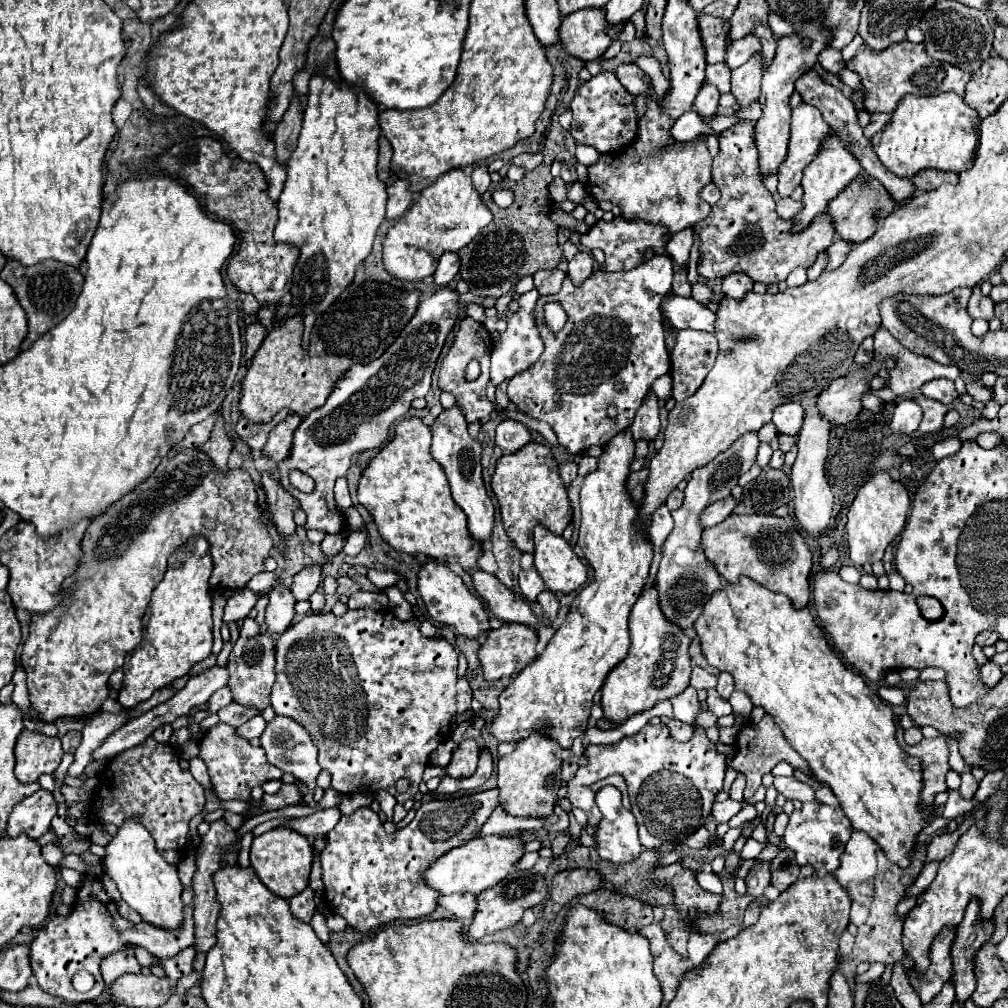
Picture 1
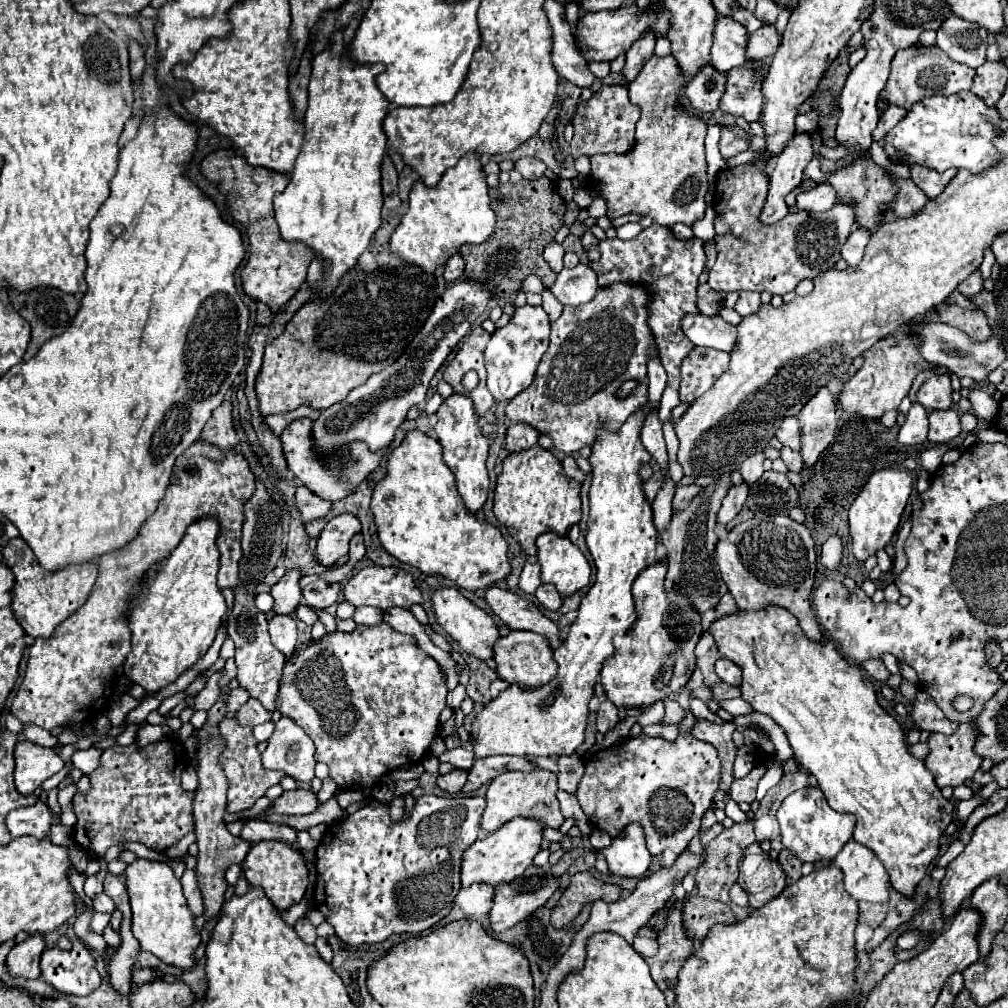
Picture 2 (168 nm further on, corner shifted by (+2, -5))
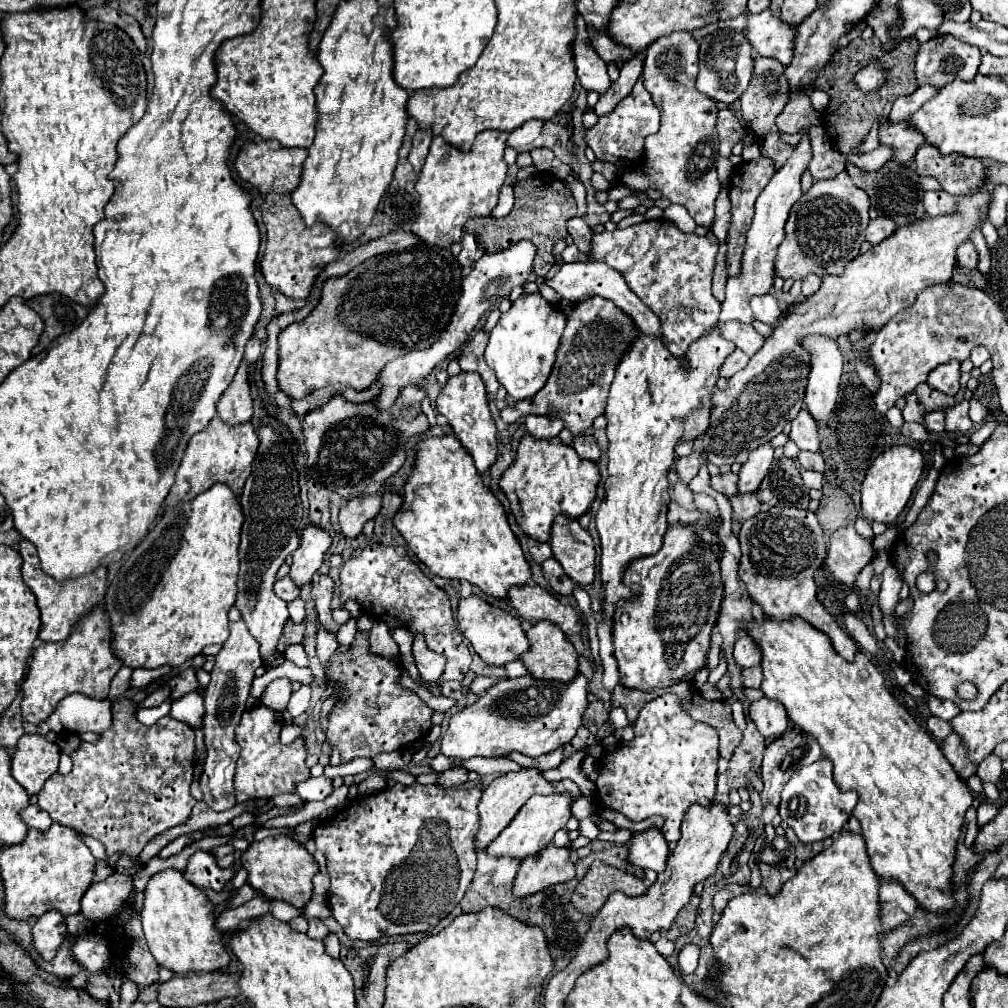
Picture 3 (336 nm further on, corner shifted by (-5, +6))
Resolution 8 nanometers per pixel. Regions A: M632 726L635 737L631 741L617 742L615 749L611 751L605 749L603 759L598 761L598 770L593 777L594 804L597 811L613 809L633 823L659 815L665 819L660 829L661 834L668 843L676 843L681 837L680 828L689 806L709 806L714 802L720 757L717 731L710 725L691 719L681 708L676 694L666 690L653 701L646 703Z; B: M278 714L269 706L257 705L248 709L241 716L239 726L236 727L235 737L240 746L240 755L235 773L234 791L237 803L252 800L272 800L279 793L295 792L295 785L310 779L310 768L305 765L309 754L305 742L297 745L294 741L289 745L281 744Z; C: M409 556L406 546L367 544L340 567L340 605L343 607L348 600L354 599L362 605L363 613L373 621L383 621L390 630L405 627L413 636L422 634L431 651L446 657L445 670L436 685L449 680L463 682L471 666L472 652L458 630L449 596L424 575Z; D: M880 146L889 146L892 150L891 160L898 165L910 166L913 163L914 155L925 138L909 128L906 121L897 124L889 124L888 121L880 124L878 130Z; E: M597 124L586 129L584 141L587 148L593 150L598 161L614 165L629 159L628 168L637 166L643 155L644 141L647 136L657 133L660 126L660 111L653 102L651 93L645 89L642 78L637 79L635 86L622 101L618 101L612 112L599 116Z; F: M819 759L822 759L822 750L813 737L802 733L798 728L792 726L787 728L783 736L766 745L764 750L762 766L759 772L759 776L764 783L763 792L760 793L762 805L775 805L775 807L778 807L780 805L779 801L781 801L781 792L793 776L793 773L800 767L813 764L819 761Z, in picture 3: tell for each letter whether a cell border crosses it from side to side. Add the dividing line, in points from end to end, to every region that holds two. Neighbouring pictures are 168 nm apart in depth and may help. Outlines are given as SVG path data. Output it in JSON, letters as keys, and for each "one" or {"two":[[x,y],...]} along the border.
{"A":"one","B":"one","C":"one","D":"one","E":"one","F":"one"}

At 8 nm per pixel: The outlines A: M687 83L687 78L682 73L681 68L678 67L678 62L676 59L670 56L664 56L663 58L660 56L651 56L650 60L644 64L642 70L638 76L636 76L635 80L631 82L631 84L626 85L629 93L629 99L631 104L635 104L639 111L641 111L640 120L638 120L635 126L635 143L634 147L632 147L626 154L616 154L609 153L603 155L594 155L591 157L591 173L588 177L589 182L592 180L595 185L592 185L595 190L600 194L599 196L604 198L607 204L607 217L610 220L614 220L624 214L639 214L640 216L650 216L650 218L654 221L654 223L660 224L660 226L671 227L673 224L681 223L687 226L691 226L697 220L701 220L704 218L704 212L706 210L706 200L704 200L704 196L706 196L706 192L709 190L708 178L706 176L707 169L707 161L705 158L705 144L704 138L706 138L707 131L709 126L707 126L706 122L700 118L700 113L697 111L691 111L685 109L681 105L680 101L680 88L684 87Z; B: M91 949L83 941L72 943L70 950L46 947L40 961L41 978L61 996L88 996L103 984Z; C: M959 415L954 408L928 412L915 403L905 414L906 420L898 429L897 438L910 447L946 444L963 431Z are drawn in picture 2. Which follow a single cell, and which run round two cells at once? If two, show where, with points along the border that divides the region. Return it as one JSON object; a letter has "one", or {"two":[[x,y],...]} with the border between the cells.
{"A":"one","B":"one","C":{"two":[[928,412],[928,432],[926,438],[928,443]]}}

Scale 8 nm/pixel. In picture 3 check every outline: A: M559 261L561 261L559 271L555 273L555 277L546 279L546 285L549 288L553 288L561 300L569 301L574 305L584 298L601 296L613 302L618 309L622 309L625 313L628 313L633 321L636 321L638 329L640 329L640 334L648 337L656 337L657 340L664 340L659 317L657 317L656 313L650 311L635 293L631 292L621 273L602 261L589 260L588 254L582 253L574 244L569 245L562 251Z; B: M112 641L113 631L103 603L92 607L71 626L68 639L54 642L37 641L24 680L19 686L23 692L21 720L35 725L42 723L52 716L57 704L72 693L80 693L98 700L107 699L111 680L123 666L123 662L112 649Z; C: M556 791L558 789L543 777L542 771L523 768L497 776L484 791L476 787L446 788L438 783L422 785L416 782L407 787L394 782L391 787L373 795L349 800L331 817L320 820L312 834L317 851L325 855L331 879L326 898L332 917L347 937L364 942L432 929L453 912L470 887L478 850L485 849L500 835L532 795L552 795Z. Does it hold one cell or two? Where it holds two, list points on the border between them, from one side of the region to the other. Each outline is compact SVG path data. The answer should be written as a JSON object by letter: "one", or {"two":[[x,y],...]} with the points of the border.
{"A":{"two":[[588,260],[574,261],[561,262]]},"B":"one","C":{"two":[[483,791],[477,804],[479,819],[478,830],[475,835],[475,848],[477,850]]}}

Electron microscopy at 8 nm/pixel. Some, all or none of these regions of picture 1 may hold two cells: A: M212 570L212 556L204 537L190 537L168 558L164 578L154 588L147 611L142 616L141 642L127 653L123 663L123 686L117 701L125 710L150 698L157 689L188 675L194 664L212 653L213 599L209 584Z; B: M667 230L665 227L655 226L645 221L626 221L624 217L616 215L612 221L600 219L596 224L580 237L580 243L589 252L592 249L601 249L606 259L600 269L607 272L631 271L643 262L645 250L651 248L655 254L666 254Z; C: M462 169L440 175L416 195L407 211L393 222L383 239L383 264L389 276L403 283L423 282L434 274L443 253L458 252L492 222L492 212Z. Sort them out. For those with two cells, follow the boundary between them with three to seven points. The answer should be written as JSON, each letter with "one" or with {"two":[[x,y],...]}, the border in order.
{"A":"one","B":"one","C":"one"}

